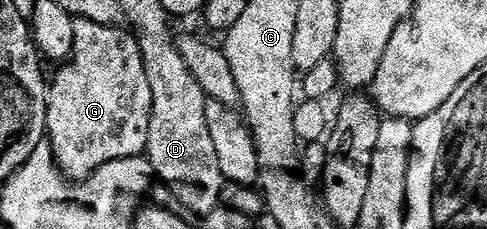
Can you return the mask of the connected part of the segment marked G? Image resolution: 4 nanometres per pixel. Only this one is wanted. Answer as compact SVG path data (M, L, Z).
M74 19L74 50L72 59L53 79L48 94L47 143L52 145L52 153L60 171L73 182L90 178L106 162L139 156L147 149L152 95L150 81L146 78L146 66L142 62L140 41L131 31L117 26L110 28L98 22Z

